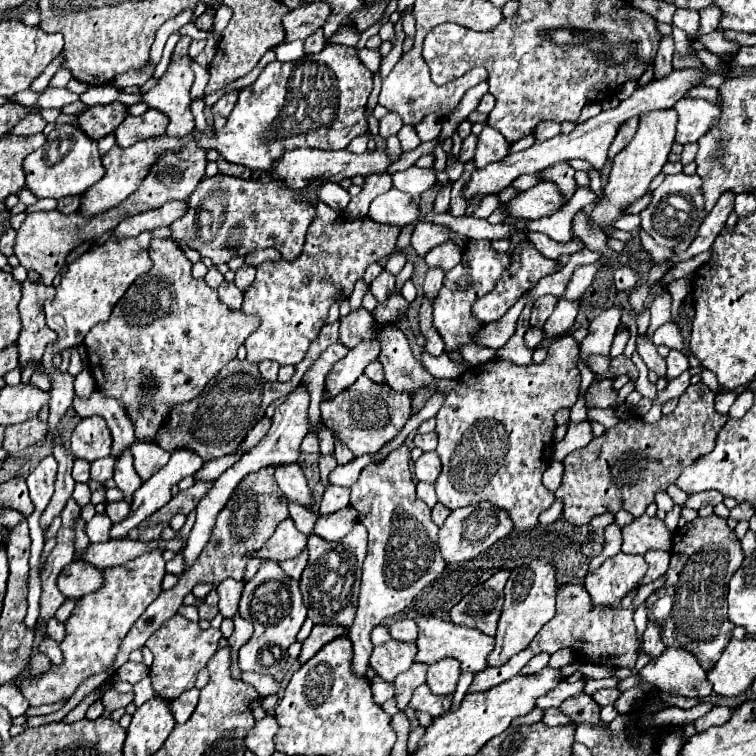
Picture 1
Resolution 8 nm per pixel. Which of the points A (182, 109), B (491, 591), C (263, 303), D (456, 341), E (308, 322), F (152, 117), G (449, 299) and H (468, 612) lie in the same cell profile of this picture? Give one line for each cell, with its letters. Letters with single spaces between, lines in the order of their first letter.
A
B H
C E
D G
F

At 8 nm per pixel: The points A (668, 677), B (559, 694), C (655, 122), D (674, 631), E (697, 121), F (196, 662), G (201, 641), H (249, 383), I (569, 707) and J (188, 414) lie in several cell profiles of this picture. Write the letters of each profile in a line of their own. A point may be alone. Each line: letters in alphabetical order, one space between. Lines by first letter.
A
B
C
D
E
F G
H J
I

